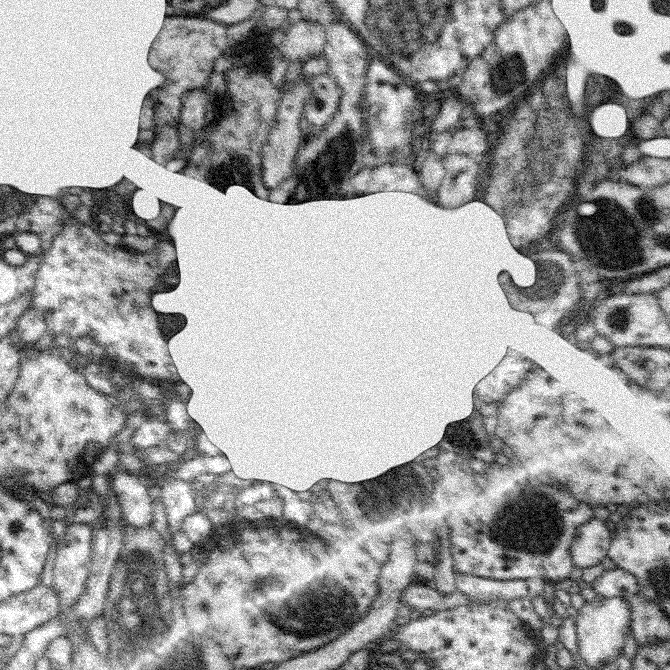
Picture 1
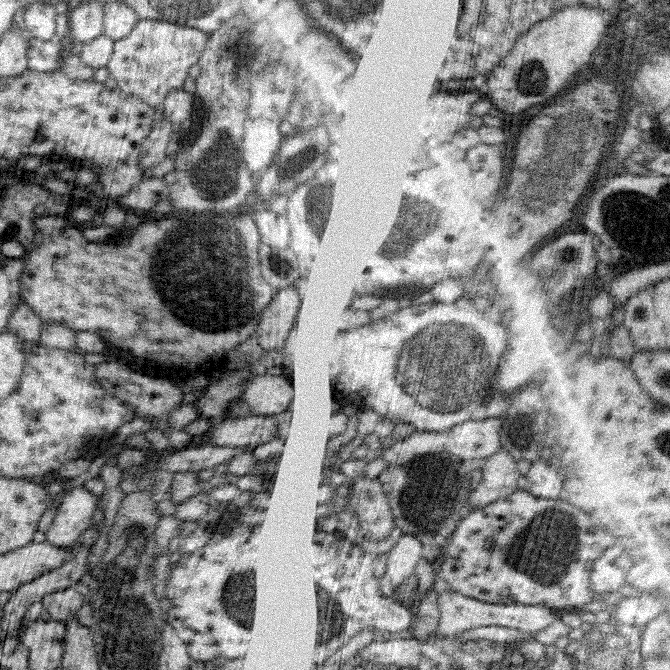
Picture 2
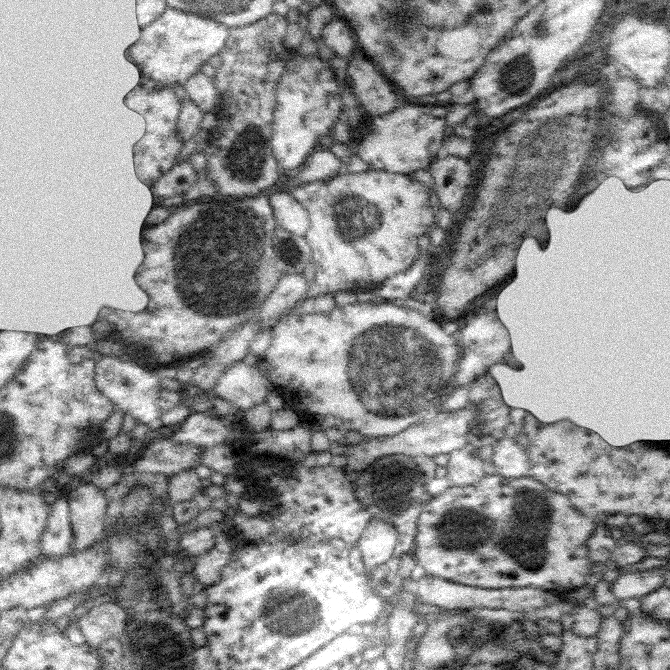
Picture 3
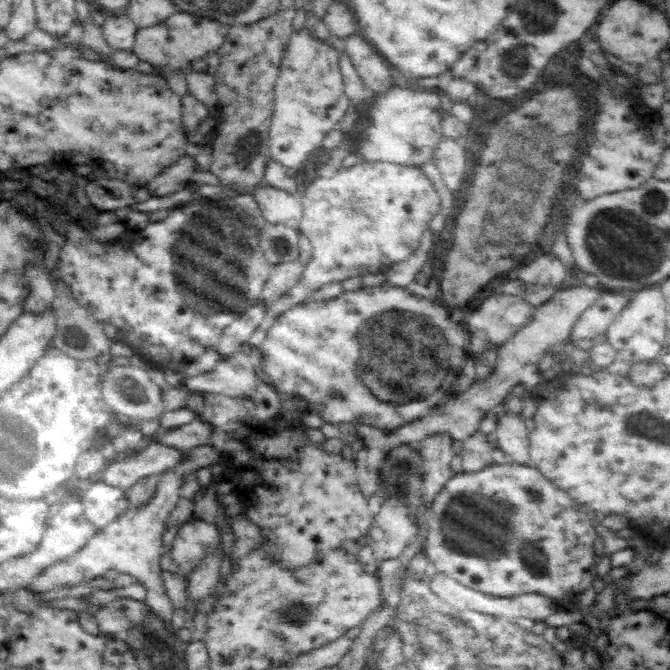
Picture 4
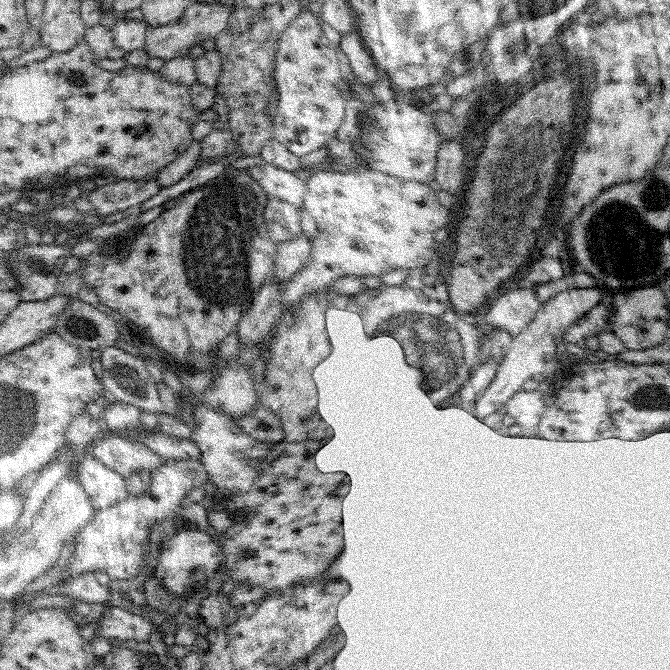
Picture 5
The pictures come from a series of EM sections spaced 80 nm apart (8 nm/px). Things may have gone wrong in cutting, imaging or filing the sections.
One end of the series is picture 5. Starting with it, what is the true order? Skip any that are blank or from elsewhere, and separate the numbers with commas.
5, 4, 3, 2, 1

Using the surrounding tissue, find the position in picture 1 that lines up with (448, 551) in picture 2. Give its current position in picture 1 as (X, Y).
(445, 536)

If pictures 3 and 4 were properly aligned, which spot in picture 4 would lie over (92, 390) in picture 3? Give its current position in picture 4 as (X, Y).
(103, 397)

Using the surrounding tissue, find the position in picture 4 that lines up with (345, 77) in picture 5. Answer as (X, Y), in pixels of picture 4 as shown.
(345, 71)

